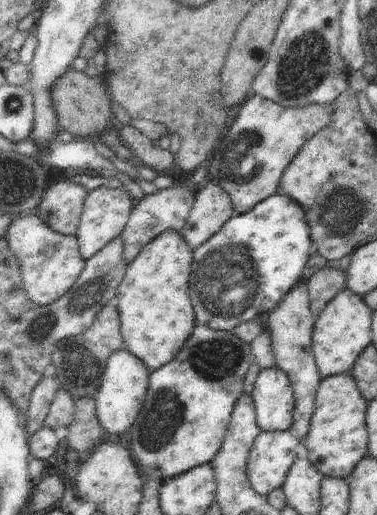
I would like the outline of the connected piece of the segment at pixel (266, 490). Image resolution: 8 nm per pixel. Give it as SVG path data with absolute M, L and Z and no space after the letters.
M290 431L260 432L258 438L254 440L247 460L246 476L248 476L252 490L254 490L257 495L268 496L270 492L274 492L277 488L282 488L287 472L300 455L300 440L292 436Z

